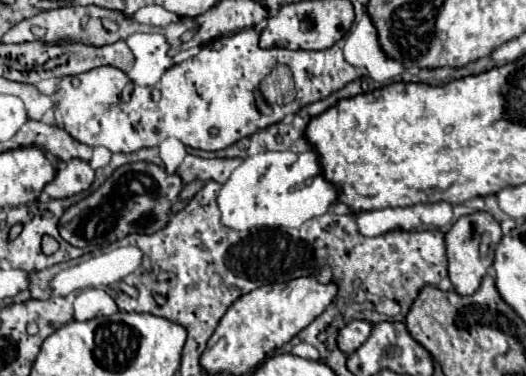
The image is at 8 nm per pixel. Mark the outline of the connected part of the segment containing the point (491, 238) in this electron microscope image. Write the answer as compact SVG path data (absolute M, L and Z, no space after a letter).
M477 211L473 215L461 217L453 227L445 233L445 247L447 247L447 269L453 289L459 295L473 295L479 289L481 279L487 275L487 269L493 263L493 249L501 241L503 233L499 221L485 211Z

